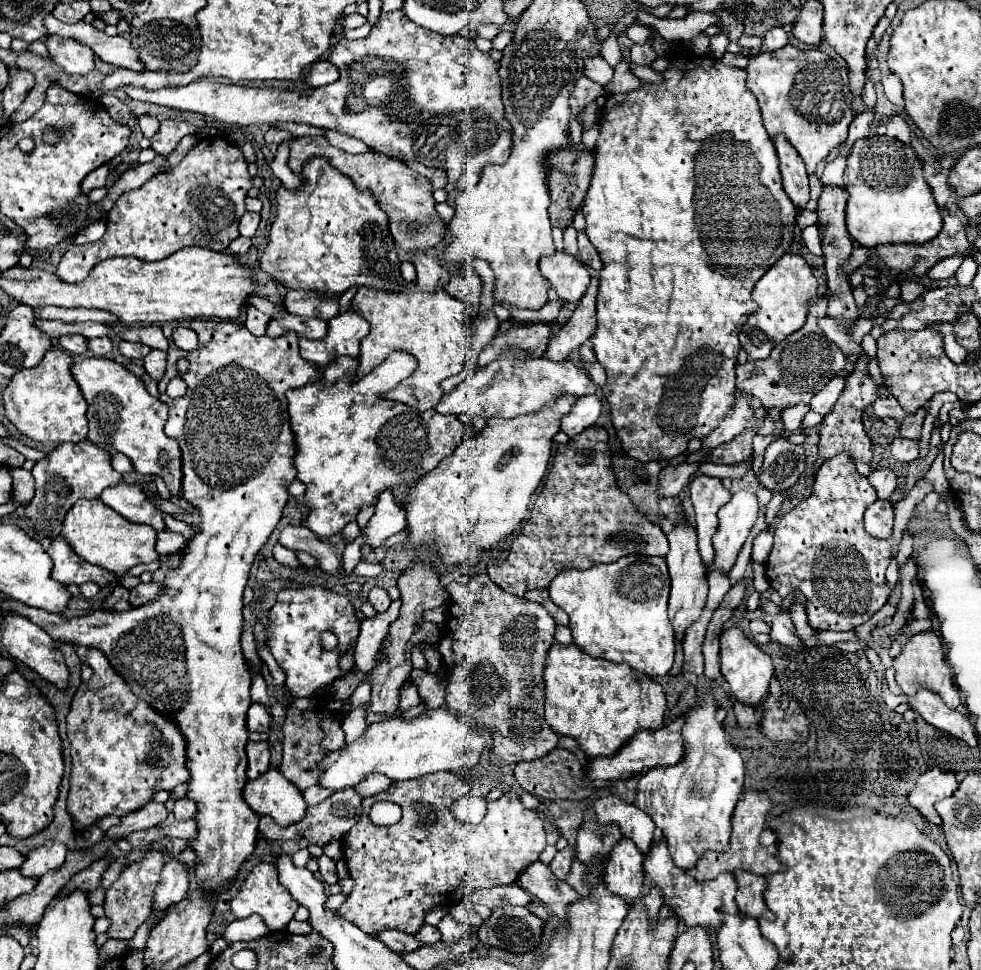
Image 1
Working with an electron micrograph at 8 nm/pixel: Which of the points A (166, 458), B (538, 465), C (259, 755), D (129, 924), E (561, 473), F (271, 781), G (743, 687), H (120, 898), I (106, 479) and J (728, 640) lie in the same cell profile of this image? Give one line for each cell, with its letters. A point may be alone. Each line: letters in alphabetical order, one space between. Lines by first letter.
A
B
C
D H
E
F
G J
I

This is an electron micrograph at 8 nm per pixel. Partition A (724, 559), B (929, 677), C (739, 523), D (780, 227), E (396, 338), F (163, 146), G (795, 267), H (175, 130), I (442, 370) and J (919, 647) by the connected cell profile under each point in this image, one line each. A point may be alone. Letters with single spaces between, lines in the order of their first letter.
A C
B J
D
E I
F H
G

